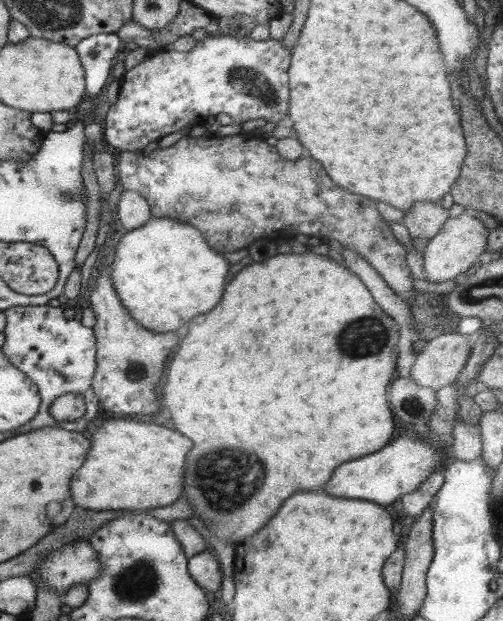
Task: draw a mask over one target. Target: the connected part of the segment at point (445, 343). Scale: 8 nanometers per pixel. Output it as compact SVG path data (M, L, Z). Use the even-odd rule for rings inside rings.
M459 332L443 334L422 342L416 350L410 378L422 387L440 390L456 381L470 350L467 335Z

